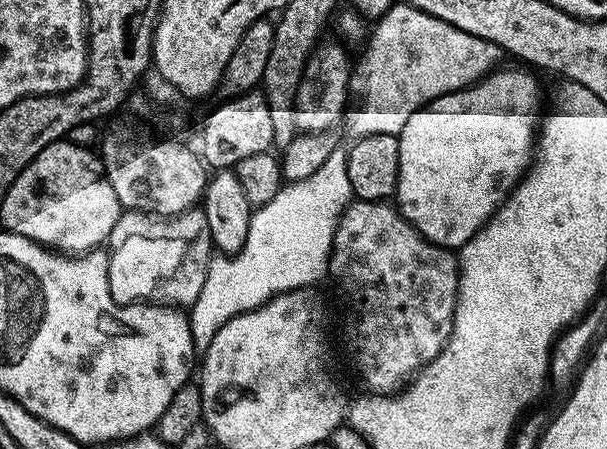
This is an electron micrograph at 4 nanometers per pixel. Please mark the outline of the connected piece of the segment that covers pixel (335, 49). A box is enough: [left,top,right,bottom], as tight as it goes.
[294,41,350,134]

